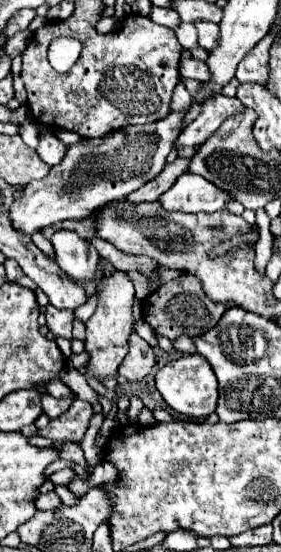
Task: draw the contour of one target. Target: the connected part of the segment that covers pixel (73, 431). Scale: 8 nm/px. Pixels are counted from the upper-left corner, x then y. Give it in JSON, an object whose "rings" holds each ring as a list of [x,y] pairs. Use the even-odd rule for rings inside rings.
{"rings":[[[76,399],[72,403],[72,407],[62,413],[60,417],[52,419],[46,427],[38,429],[38,435],[48,437],[50,441],[82,441],[86,429],[88,429],[88,421],[92,417],[92,407],[86,401]]]}

